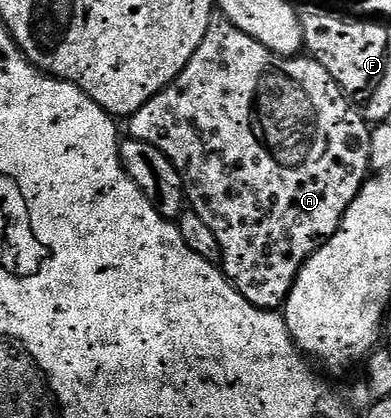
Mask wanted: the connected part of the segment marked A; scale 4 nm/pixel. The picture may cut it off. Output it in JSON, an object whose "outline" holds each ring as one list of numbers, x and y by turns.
{"outline":[[223,16,213,17,202,44,198,44,198,52,190,56,186,68,182,68,179,76,166,88,162,88,158,96,146,100,146,104,142,104,142,108,138,108,138,112,134,112,127,119,126,126,127,137,154,144,154,148,158,148,158,152,162,152,162,156,166,156,170,164,178,168,187,205,198,216,202,216,202,220,206,220,210,232,214,232,214,237,218,239,224,275,243,298,263,310,279,311,283,307,302,264,323,242,334,236,334,232,338,232,344,213,350,208,370,174,370,123,357,112,342,88,338,88,334,76,330,76,330,72,326,72,326,68,322,68,322,64,318,64,311,56,283,58,282,55,275,54]]}

